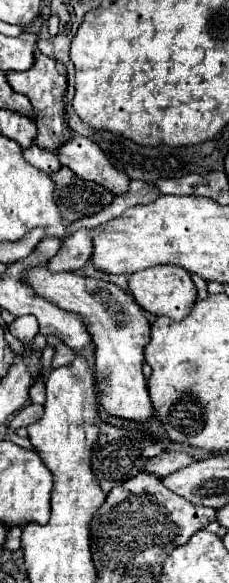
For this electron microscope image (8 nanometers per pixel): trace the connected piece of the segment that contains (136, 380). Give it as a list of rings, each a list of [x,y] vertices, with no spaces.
[[[46,265],[26,269],[22,281],[28,283],[36,295],[62,309],[80,313],[88,323],[88,331],[92,333],[96,347],[98,403],[110,415],[146,421],[154,413],[146,379],[142,375],[144,345],[150,341],[150,323],[144,315],[144,309],[132,299],[132,295],[112,283],[82,277],[78,273],[52,273]]]

